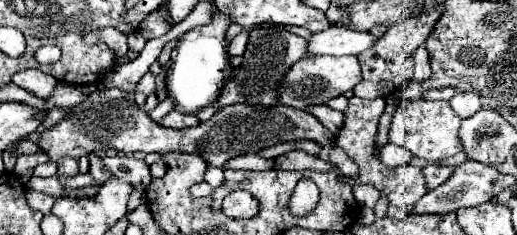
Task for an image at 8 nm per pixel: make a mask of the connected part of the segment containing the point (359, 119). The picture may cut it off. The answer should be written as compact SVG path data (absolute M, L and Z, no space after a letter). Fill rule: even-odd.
M357 96L349 98L349 106L343 112L345 122L343 122L339 134L335 136L335 146L339 146L357 164L359 176L351 178L355 184L373 184L377 190L381 190L387 196L387 200L391 204L399 206L405 212L405 210L411 210L413 204L425 194L425 176L423 176L421 168L415 168L411 164L399 166L397 174L395 174L395 170L389 170L381 164L379 152L375 148L375 138L377 138L379 116L383 114L383 110L385 110L383 98L375 98L375 100L361 100Z

